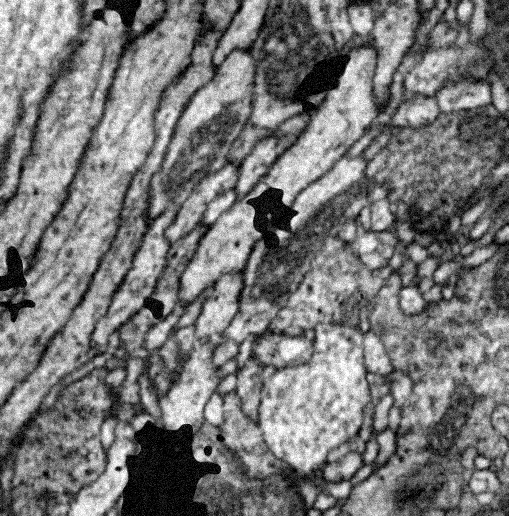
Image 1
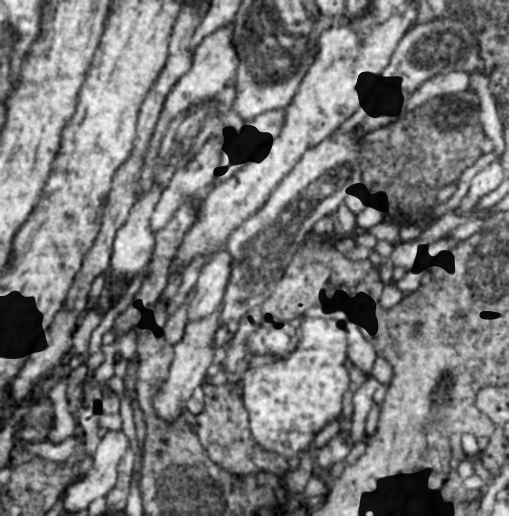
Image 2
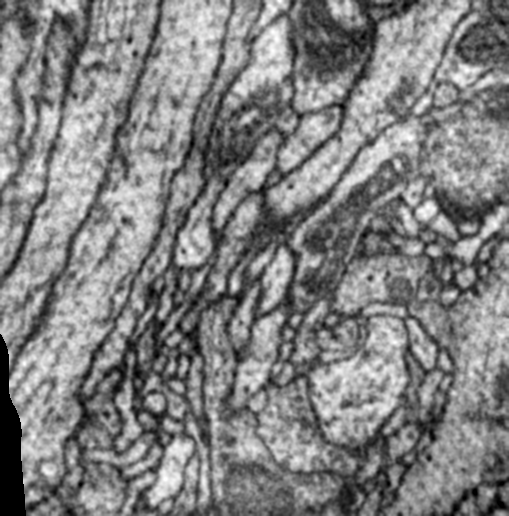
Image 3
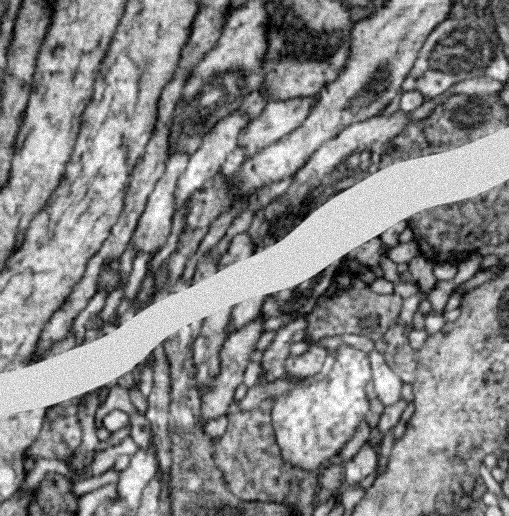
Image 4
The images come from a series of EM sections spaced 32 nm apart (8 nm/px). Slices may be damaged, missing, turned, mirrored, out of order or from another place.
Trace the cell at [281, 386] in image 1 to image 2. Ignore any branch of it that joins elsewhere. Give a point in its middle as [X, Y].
[289, 403]

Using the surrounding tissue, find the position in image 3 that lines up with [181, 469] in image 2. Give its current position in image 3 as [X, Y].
[247, 469]

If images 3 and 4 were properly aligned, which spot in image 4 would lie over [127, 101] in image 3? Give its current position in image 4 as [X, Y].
[92, 80]

